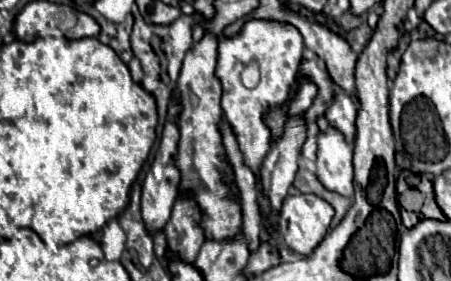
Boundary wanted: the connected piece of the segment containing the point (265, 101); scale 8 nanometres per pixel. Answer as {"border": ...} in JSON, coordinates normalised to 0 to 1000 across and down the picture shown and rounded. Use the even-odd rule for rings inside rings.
{"border":[[[585,71],[545,78],[541,107],[528,128],[506,135],[506,142],[488,142],[488,164],[483,164],[479,270],[488,278],[492,320],[497,320],[492,399],[497,399],[501,434],[514,448],[514,470],[519,470],[519,491],[528,505],[528,527],[537,541],[541,584],[559,605],[559,619],[568,633],[568,690],[572,690],[568,719],[572,719],[572,754],[576,754],[576,804],[585,826],[608,819],[608,833],[599,840],[599,861],[608,868],[608,890],[616,904],[625,890],[643,890],[643,883],[630,868],[621,826],[612,819],[608,754],[603,754],[599,712],[594,712],[594,698],[581,669],[581,648],[576,648],[581,577],[603,527],[603,463],[585,434],[585,406],[594,406],[603,384],[621,384],[625,370],[639,363],[647,299],[656,292],[661,235],[670,221],[670,192],[674,192],[674,149],[670,149],[670,128],[656,100],[612,85],[612,78],[585,78]],[[554,221],[568,221],[576,242],[576,299],[563,320],[541,313],[532,292],[537,249]]]}

